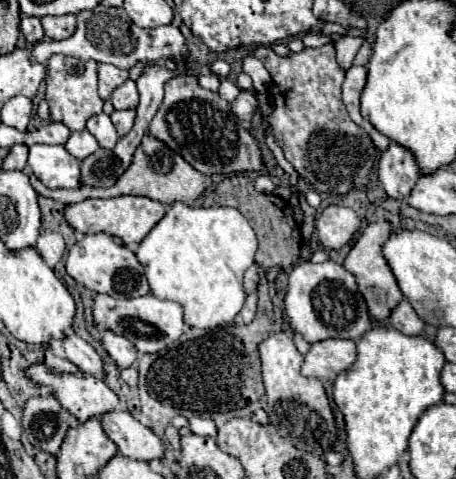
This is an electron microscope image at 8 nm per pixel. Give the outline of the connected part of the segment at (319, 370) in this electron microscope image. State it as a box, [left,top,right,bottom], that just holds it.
[301,340,356,380]

